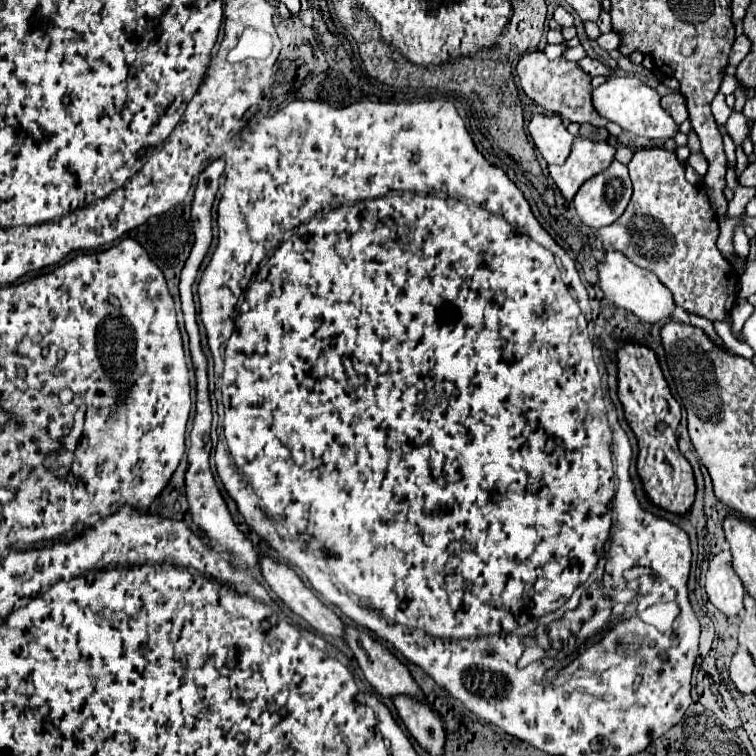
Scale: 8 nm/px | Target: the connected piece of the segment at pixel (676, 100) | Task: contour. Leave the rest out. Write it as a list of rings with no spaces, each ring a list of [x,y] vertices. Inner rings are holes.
[[[671,92],[671,94],[667,94],[667,96],[661,98],[661,108],[663,108],[665,112],[669,112],[671,118],[673,118],[677,124],[685,122],[687,116],[689,116],[689,114],[687,114],[687,106],[685,106],[685,98],[681,98],[681,94],[675,94],[675,92]]]

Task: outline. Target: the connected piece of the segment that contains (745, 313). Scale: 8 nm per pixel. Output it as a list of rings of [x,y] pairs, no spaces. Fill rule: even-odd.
[[[740,298],[736,300],[731,312],[732,333],[735,338],[737,338],[737,334],[740,333],[744,323],[754,310],[755,308],[747,300]]]

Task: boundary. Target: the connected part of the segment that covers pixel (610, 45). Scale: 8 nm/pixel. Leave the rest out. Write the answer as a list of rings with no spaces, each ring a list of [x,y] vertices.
[[[607,32],[601,34],[599,38],[597,38],[597,44],[603,48],[603,50],[607,50],[607,52],[611,52],[611,50],[617,50],[619,48],[619,34],[615,32]]]

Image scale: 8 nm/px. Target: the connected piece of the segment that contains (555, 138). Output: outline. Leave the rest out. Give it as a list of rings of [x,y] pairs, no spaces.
[[[531,114],[529,118],[529,136],[535,148],[541,152],[547,164],[561,164],[569,156],[571,142],[575,136],[567,132],[557,114]]]

